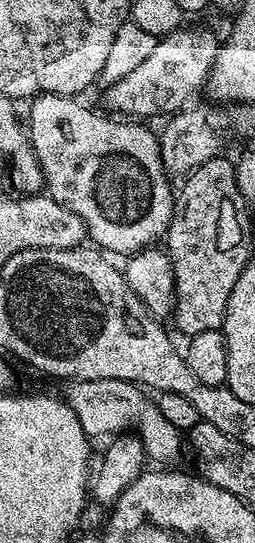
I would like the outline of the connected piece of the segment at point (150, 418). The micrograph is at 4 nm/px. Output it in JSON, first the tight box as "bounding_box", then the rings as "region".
{"bounding_box":[64,379,184,466],"region":[[[71,379],[70,384],[64,391],[64,399],[69,408],[76,414],[76,418],[80,418],[80,426],[86,431],[87,437],[106,436],[105,438],[113,438],[119,434],[130,434],[136,430],[136,435],[142,441],[147,457],[151,461],[159,460],[159,465],[166,466],[169,460],[174,460],[182,452],[182,444],[184,448],[183,433],[178,431],[176,426],[172,426],[172,422],[168,422],[164,418],[164,414],[160,414],[157,403],[153,399],[149,400],[147,393],[143,391],[139,385],[130,384],[126,380],[76,380]]]}

